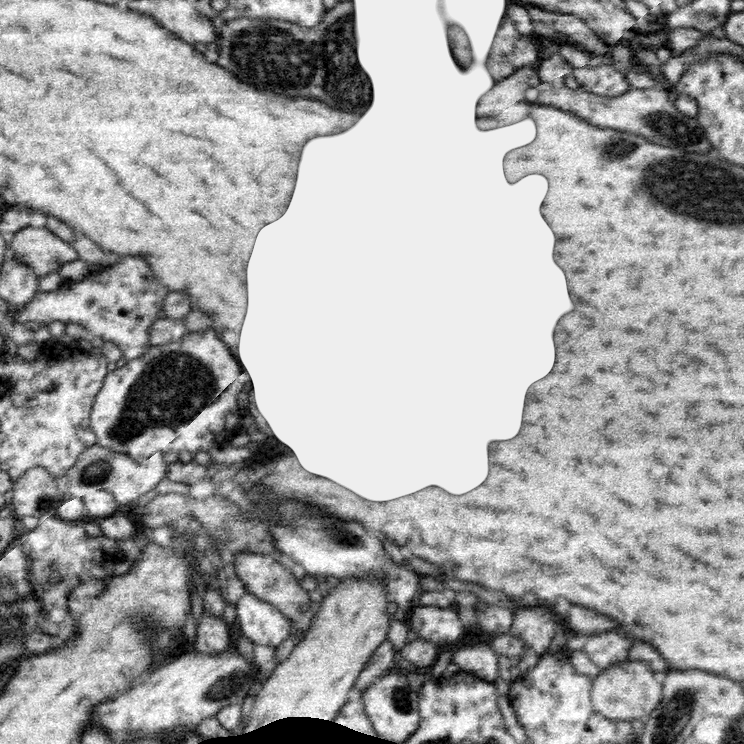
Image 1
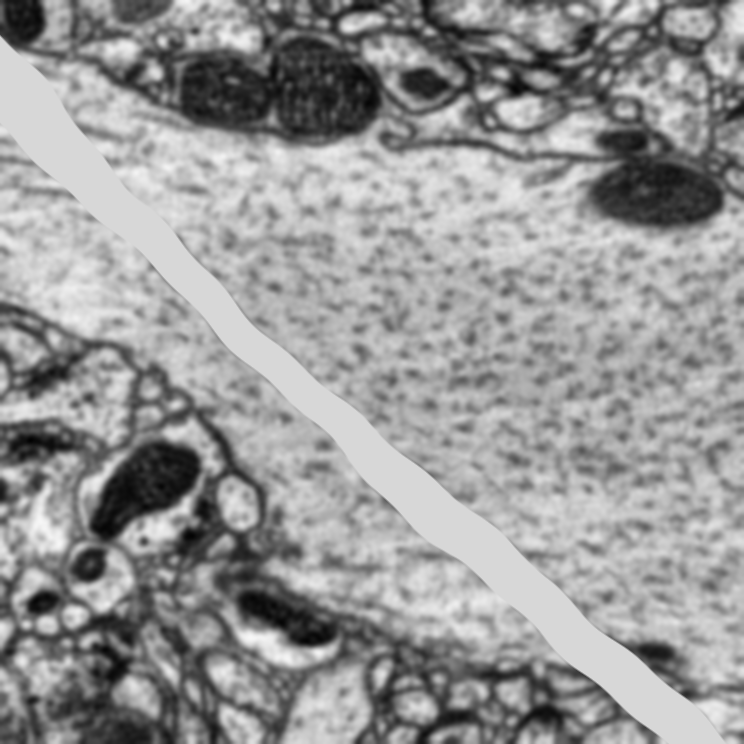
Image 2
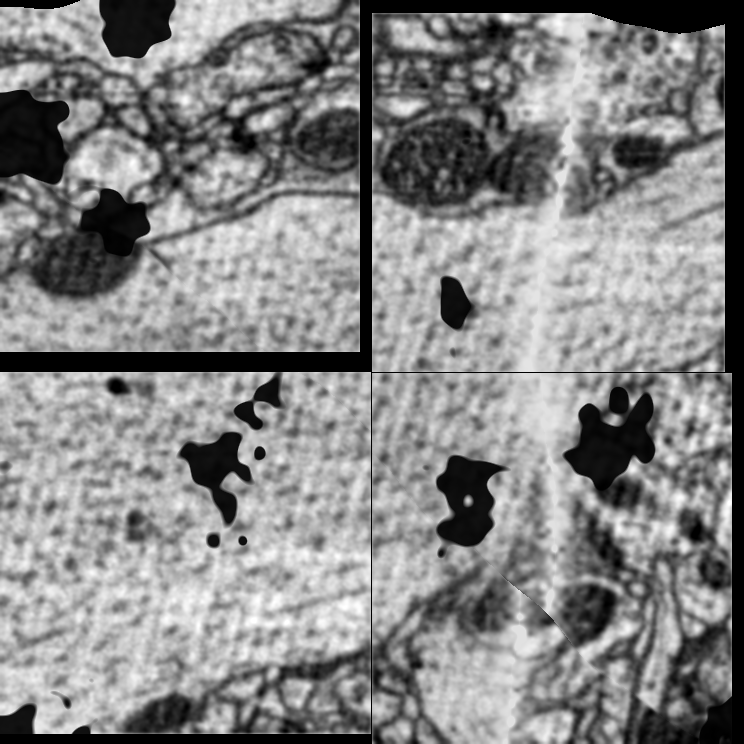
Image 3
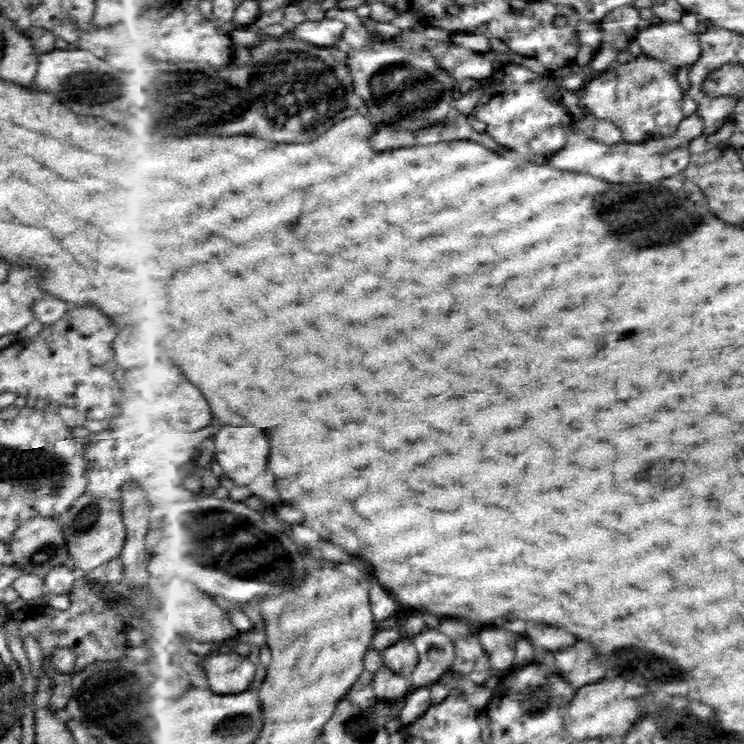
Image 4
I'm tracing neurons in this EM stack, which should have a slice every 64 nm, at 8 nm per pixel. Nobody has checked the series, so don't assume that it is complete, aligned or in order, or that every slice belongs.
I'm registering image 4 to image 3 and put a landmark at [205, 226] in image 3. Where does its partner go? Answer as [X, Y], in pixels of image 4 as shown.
[545, 167]

